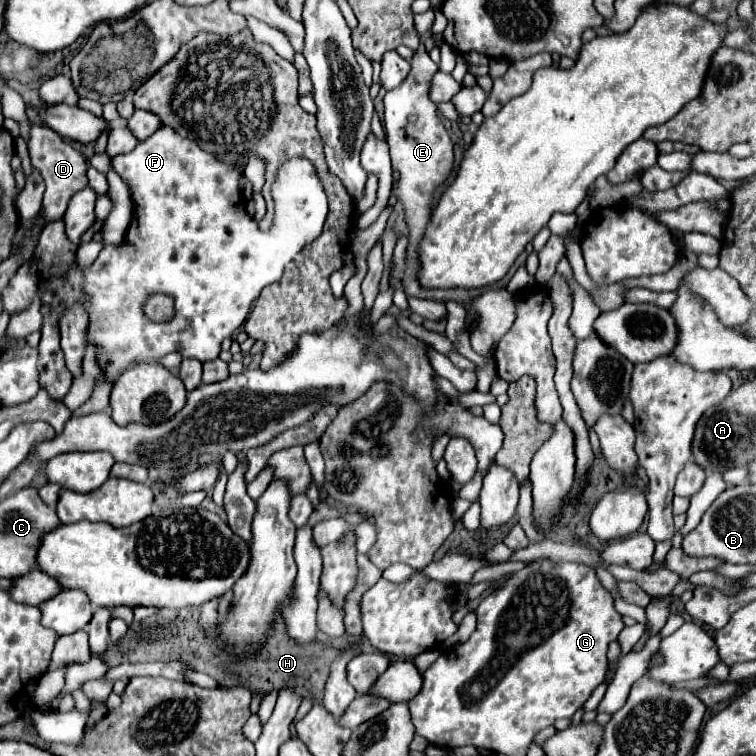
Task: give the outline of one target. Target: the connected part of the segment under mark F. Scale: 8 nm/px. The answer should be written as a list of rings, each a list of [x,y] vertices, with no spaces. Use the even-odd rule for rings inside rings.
[[[169,127],[155,131],[131,153],[117,155],[111,165],[131,189],[137,225],[133,227],[131,219],[125,239],[115,245],[105,245],[95,263],[85,271],[85,291],[89,293],[87,345],[95,347],[95,363],[101,369],[97,383],[105,379],[113,383],[129,365],[159,361],[171,351],[179,351],[183,357],[193,357],[197,361],[217,359],[221,341],[243,325],[261,289],[277,281],[283,275],[283,267],[293,261],[305,245],[319,237],[329,211],[325,189],[311,161],[305,161],[305,157],[291,157],[277,169],[271,187],[275,201],[273,225],[269,233],[259,231],[257,221],[245,211],[245,199],[239,191],[241,171],[235,171],[233,163],[213,159],[213,155]],[[153,293],[163,293],[173,299],[175,315],[171,321],[155,323],[145,317],[143,305]]]

